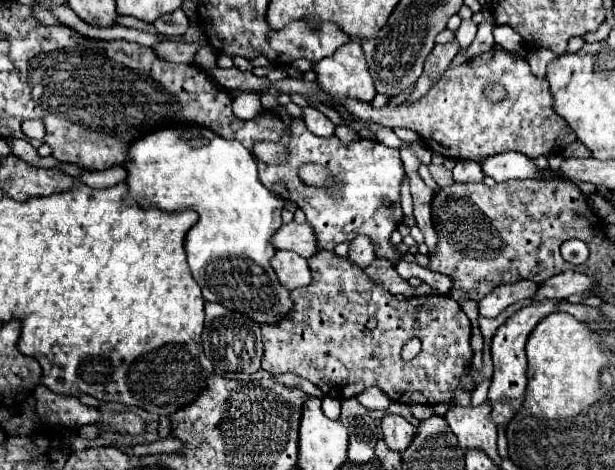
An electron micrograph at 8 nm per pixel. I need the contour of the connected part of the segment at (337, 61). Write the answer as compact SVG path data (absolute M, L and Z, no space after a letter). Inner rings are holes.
M357 41L341 45L333 55L313 65L319 85L335 97L355 97L359 101L373 101L375 85L363 49Z

